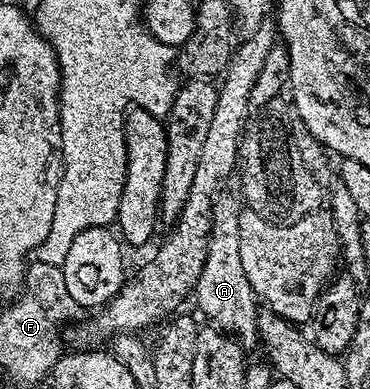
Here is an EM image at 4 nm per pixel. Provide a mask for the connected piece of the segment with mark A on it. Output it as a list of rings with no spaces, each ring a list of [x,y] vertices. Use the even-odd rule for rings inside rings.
[[[228,193],[220,194],[212,205],[212,233],[209,237],[208,257],[195,285],[193,299],[208,315],[218,330],[238,339],[245,349],[258,348],[260,304],[254,289],[245,277],[245,265],[241,263],[241,203]]]

